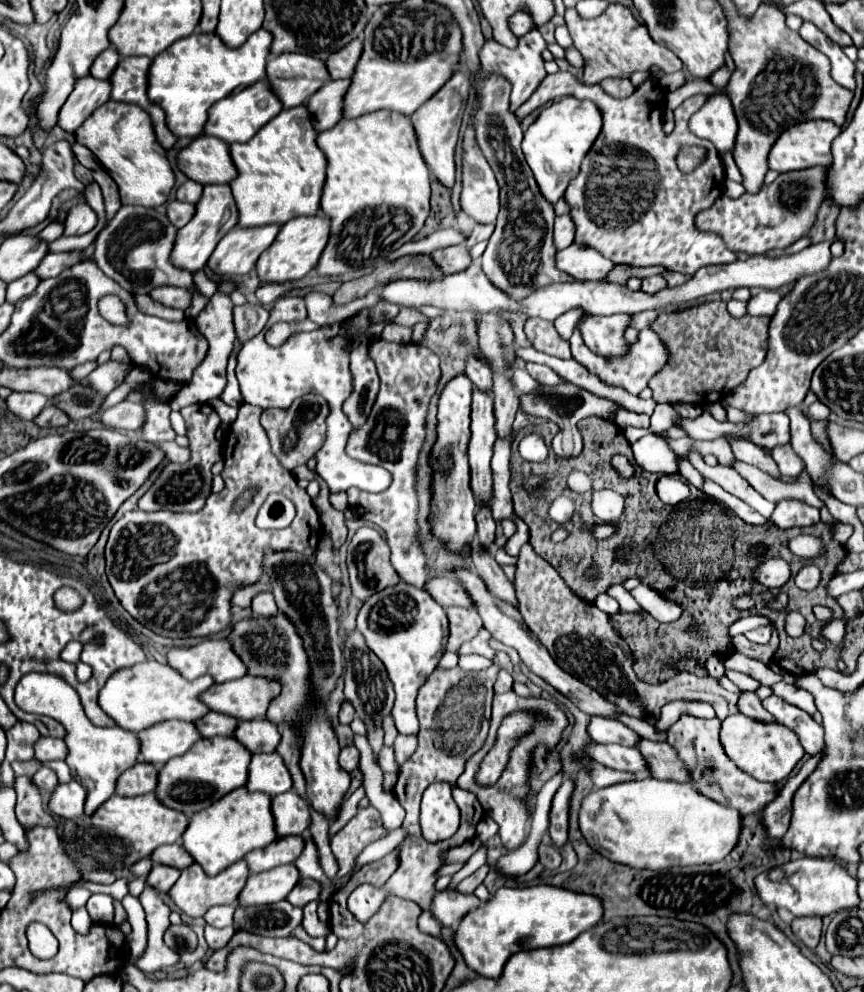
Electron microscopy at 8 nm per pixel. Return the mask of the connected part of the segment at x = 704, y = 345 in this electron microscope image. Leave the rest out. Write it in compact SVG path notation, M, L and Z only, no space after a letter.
M722 300L704 302L678 312L660 312L650 328L664 340L670 356L668 364L664 364L648 384L652 398L656 402L690 402L700 406L722 400L764 360L768 348L768 324L770 318L734 320Z

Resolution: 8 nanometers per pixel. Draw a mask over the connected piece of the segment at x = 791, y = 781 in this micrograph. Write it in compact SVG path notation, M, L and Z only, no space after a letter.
M822 754L806 760L802 770L796 776L788 778L788 782L782 786L778 796L768 804L768 808L762 810L760 818L764 822L764 830L768 832L768 840L780 840L784 836L784 832L788 830L790 814L792 814L792 796L798 790L798 786L808 778L808 774L816 768L816 762L820 758L822 758Z

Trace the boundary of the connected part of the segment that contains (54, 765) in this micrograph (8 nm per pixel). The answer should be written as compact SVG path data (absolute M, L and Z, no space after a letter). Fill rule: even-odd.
M48 762L46 766L48 766L48 768L52 768L52 770L56 770L56 774L58 774L58 780L60 780L60 784L72 782L72 776L70 776L70 770L68 770L66 762Z

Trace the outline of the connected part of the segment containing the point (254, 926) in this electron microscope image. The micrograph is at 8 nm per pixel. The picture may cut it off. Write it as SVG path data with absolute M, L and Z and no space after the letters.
M280 900L268 906L236 906L234 926L270 938L290 936L302 922L302 908L292 906L288 900Z

